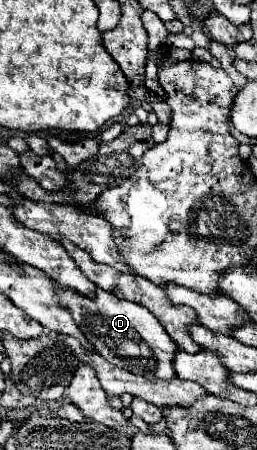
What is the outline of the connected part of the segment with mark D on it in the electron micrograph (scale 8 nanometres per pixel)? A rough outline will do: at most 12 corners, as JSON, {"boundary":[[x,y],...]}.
{"boundary":[[58,288],[110,364],[176,378],[178,346],[148,308]]}

